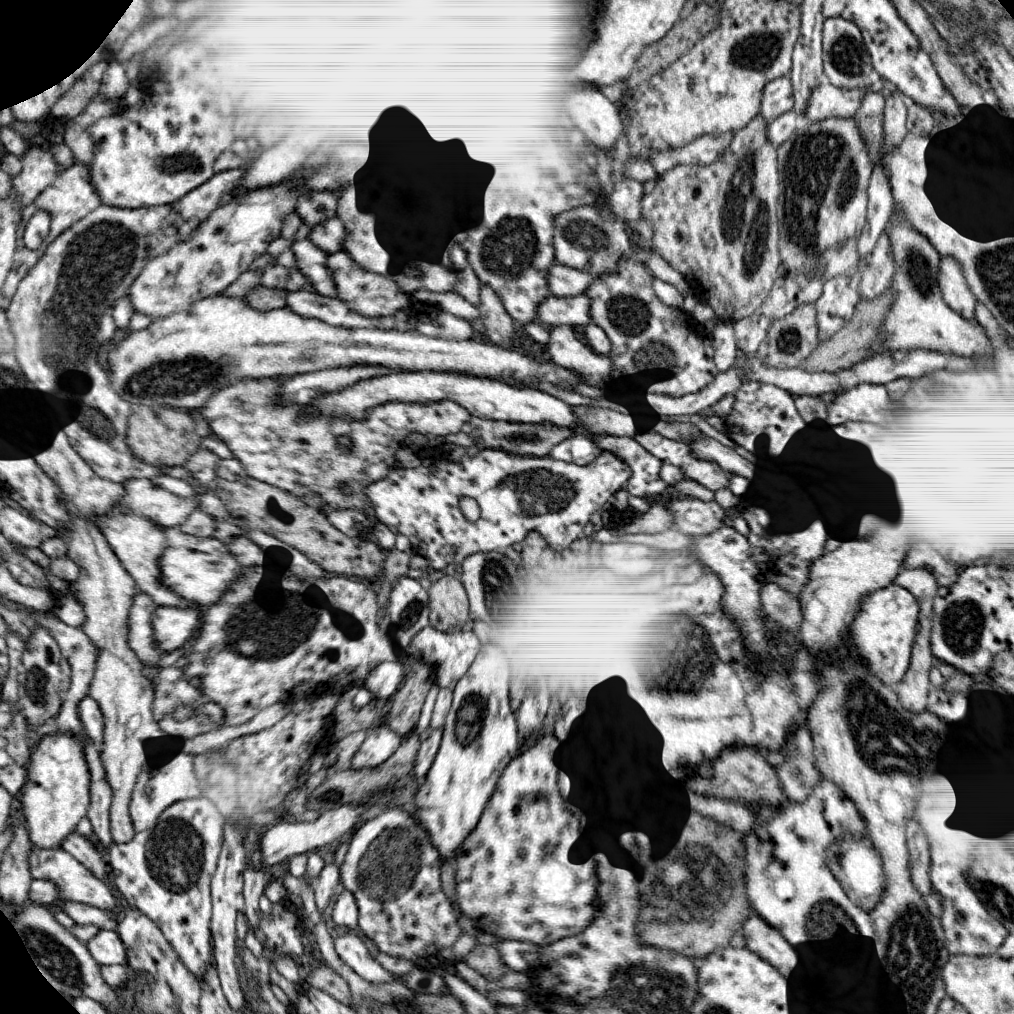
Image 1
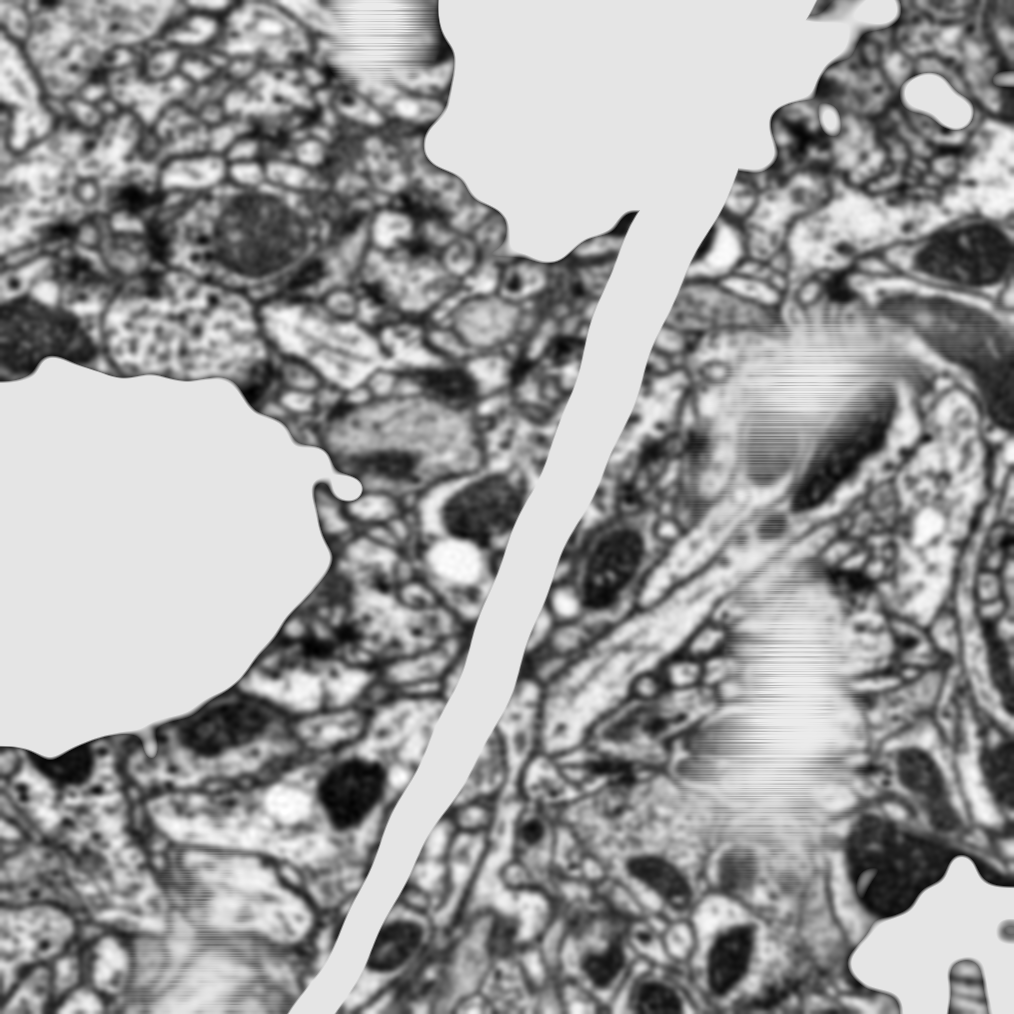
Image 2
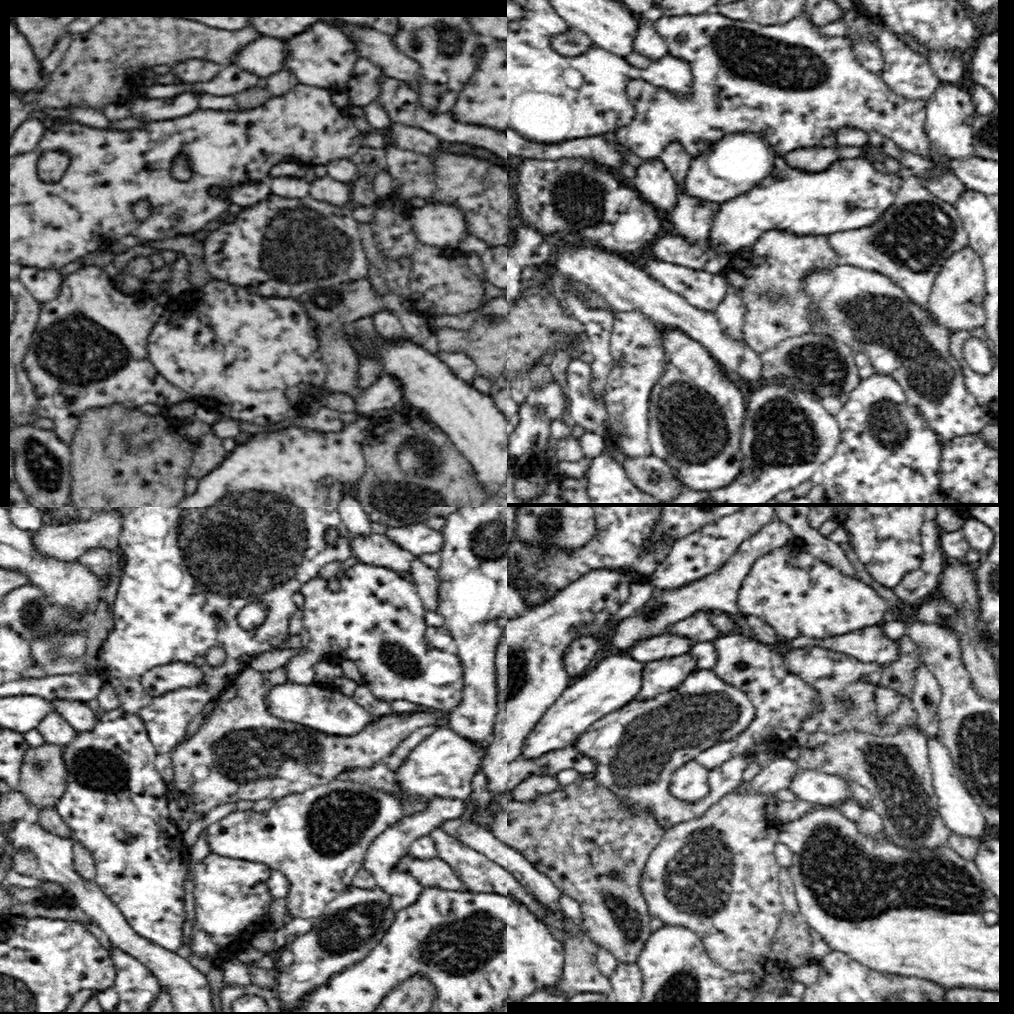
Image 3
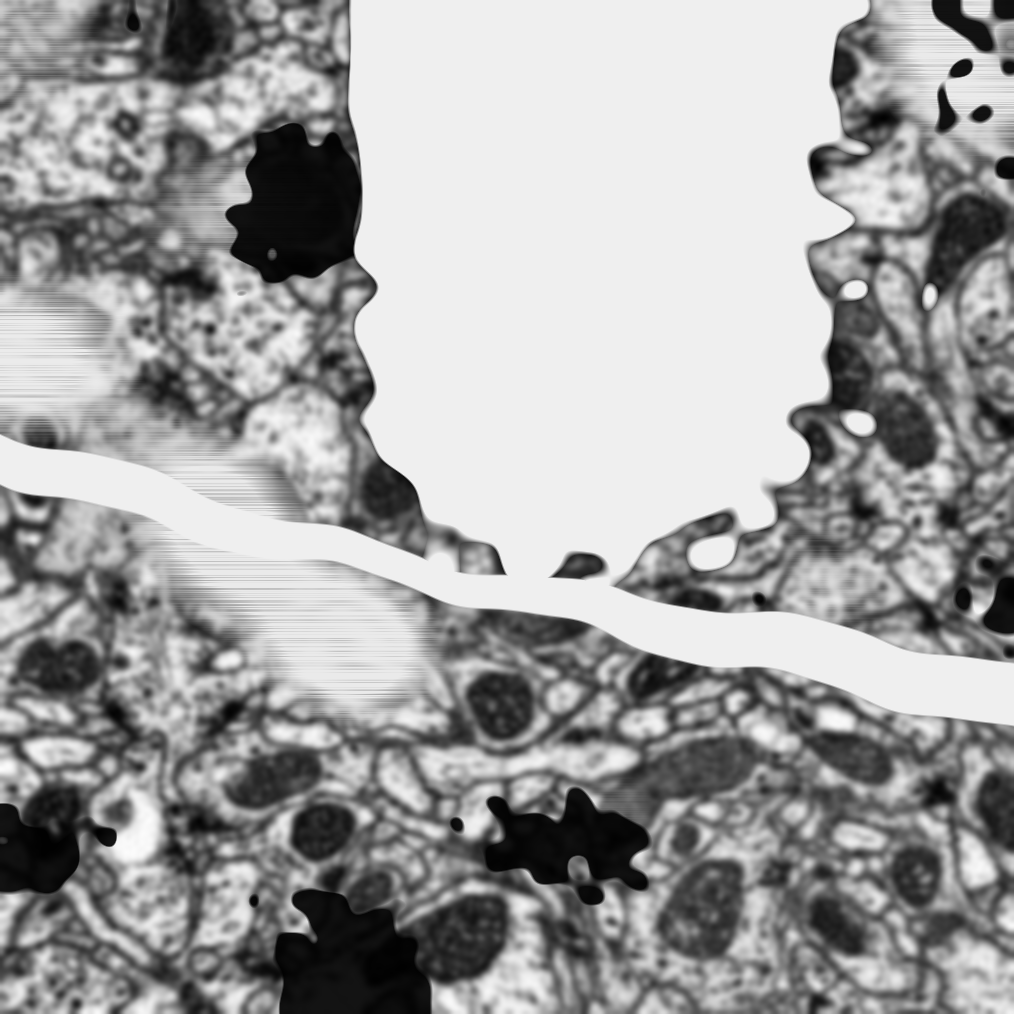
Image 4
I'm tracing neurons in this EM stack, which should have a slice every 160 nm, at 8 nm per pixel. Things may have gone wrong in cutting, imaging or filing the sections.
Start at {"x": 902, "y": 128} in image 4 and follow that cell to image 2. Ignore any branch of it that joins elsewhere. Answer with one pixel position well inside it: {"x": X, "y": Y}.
{"x": 855, "y": 222}

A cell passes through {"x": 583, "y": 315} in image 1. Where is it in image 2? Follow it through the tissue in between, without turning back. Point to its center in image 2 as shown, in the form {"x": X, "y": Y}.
{"x": 726, "y": 666}

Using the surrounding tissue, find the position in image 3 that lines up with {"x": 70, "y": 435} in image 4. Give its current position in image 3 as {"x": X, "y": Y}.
{"x": 64, "y": 463}

